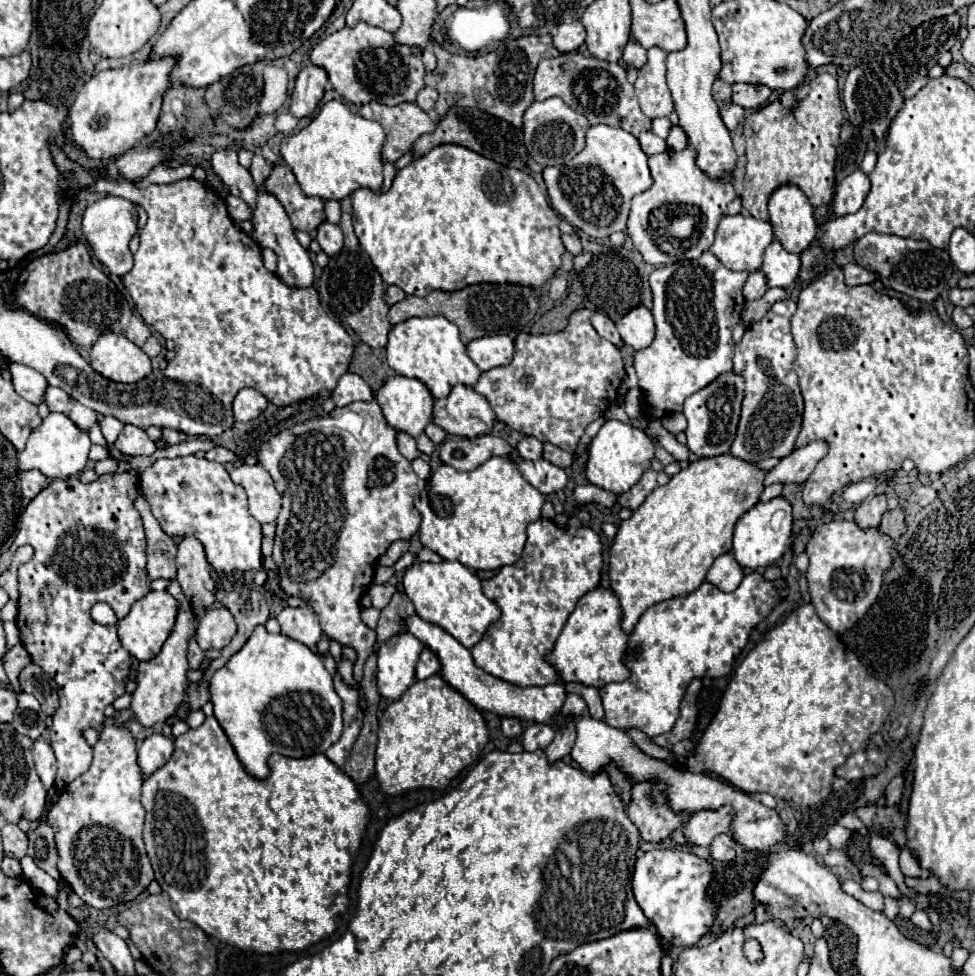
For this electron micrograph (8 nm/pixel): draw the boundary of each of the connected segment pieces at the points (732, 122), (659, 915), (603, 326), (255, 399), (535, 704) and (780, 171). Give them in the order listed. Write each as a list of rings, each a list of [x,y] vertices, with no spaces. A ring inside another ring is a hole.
[[[727,103],[721,109],[721,119],[723,119],[725,127],[733,133],[737,129],[737,125],[741,123],[741,119],[743,119],[743,107],[741,105],[735,105],[735,103]]]
[[[653,849],[643,853],[635,863],[633,893],[663,939],[677,947],[693,947],[711,931],[717,915],[717,903],[709,895],[715,875],[715,865],[691,851]]]
[[[595,313],[593,317],[591,317],[591,323],[593,323],[593,327],[597,329],[597,333],[601,335],[601,337],[605,337],[605,339],[609,339],[609,341],[613,341],[617,347],[625,347],[625,343],[623,343],[623,339],[619,337],[619,333],[617,333],[617,327],[615,327],[615,323],[607,317],[607,315],[603,315],[603,313]]]
[[[241,389],[233,401],[235,421],[257,419],[267,409],[267,399],[255,389]]]
[[[409,617],[405,621],[407,633],[421,639],[429,649],[433,649],[441,661],[441,675],[445,681],[455,687],[459,693],[463,693],[475,707],[481,711],[491,711],[501,717],[521,717],[525,721],[541,721],[547,725],[561,727],[565,723],[565,717],[559,717],[559,709],[565,701],[565,687],[563,685],[545,685],[545,687],[517,687],[517,685],[505,685],[505,681],[485,673],[481,667],[475,665],[471,651],[463,647],[457,639],[453,639],[447,631],[443,631],[437,625],[431,625],[423,621],[421,617]]]
[[[821,73],[815,79],[785,91],[773,103],[753,111],[743,125],[747,139],[747,167],[743,183],[743,207],[755,217],[769,221],[767,199],[785,183],[801,187],[813,207],[827,205],[835,191],[835,161],[843,121],[837,79]]]

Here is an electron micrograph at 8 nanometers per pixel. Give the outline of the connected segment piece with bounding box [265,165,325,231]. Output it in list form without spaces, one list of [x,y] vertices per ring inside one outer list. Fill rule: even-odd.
[[[275,165],[271,177],[265,183],[265,189],[279,197],[279,201],[283,203],[283,207],[293,223],[293,229],[313,231],[323,223],[323,219],[325,219],[323,201],[319,197],[303,195],[303,191],[289,167]]]

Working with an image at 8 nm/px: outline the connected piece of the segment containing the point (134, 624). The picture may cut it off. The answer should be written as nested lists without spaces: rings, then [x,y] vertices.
[[[149,591],[143,599],[139,599],[131,607],[131,611],[129,611],[127,617],[123,617],[123,619],[117,621],[121,645],[133,657],[137,657],[139,661],[153,659],[153,655],[157,655],[161,651],[163,643],[167,641],[169,633],[173,631],[177,611],[179,611],[179,603],[177,603],[177,599],[171,593],[167,593],[167,591]]]

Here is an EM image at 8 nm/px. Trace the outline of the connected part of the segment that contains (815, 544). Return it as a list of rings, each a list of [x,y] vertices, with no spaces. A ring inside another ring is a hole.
[[[833,519],[815,527],[805,545],[805,553],[809,557],[805,577],[809,581],[811,603],[821,621],[837,635],[843,635],[875,603],[881,591],[883,573],[893,563],[893,539],[879,527],[861,529],[855,521]]]

